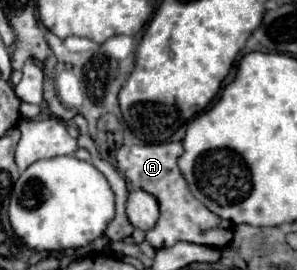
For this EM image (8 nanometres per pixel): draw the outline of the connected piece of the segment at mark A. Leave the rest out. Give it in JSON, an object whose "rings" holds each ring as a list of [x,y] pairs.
{"rings":[[[160,143],[160,145],[122,145],[118,149],[118,167],[132,181],[134,187],[144,189],[146,193],[154,195],[160,205],[160,219],[154,229],[146,233],[146,241],[150,241],[156,249],[172,247],[178,241],[208,245],[208,247],[228,247],[234,235],[234,225],[230,221],[220,219],[218,215],[210,213],[188,189],[186,179],[178,169],[178,157],[184,153],[182,143]]]}

